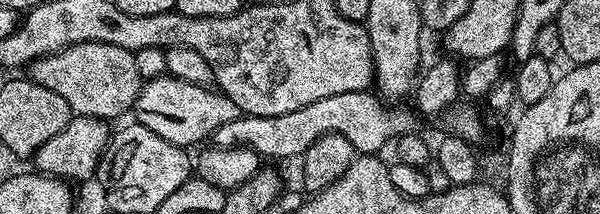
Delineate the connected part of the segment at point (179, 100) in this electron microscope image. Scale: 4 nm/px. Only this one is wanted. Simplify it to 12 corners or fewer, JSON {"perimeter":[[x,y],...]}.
{"perimeter":[[171,75],[140,86],[135,120],[199,146],[241,116],[229,97]]}

